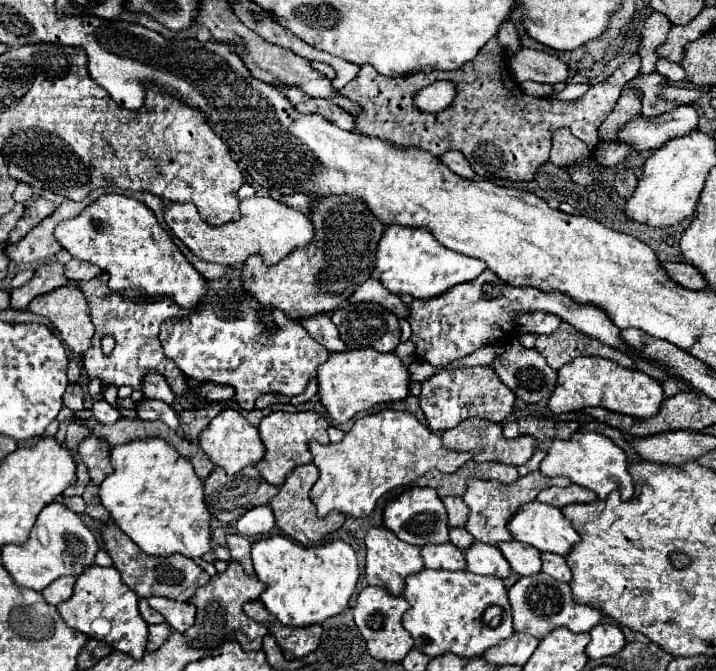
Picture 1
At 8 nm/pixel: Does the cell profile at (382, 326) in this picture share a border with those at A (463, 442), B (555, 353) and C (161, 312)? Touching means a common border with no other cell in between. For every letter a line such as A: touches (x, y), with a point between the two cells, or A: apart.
A: apart
B: apart
C: apart

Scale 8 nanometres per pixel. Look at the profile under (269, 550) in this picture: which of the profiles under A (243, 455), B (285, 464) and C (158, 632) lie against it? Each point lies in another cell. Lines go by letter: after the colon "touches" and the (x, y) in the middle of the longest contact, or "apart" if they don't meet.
A: apart
B: apart
C: apart

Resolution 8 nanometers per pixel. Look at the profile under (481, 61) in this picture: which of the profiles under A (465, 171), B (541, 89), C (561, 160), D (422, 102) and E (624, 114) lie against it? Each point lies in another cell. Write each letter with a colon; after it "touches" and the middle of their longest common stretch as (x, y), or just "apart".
A: touches (465, 158)
B: touches (531, 95)
C: touches (573, 134)
D: touches (436, 112)
E: touches (610, 112)

